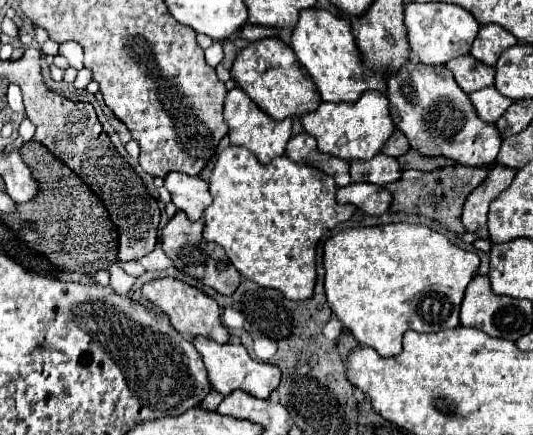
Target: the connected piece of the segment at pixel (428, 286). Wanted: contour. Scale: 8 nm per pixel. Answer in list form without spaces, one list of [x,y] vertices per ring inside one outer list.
[[[390,223],[380,227],[346,229],[324,243],[326,295],[334,315],[358,339],[358,343],[376,349],[382,357],[394,357],[402,351],[402,335],[408,329],[434,333],[460,325],[460,305],[466,285],[480,267],[480,257],[450,243],[442,233],[416,223]]]

